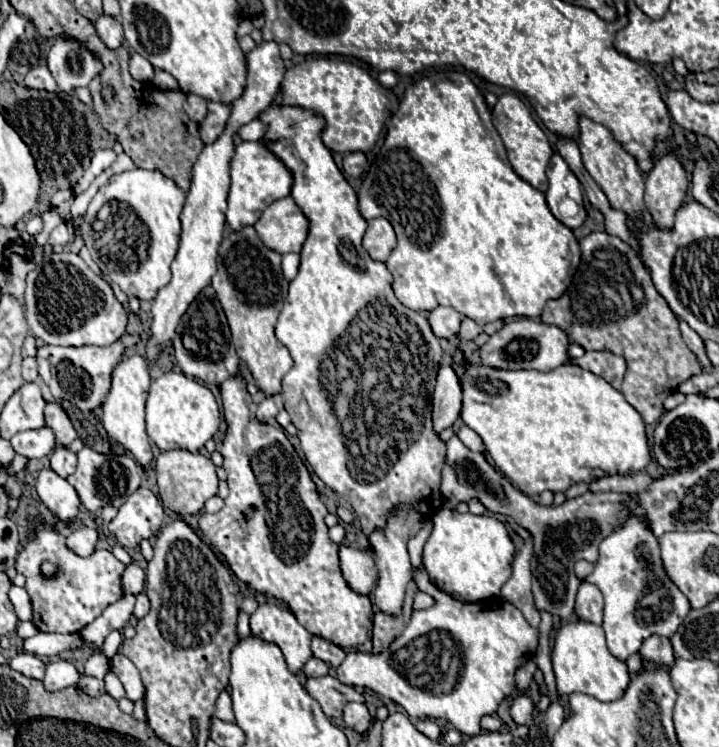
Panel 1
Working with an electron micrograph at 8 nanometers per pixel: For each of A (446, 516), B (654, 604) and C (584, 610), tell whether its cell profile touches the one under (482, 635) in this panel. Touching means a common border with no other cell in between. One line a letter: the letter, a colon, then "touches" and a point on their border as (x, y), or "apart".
A: touches (435, 584)
B: apart
C: apart

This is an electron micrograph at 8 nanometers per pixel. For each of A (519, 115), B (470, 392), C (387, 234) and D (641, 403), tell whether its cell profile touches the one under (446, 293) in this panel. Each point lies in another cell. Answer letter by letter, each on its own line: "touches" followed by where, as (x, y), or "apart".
A: touches (507, 156)
B: apart
C: touches (393, 230)
D: touches (553, 298)

